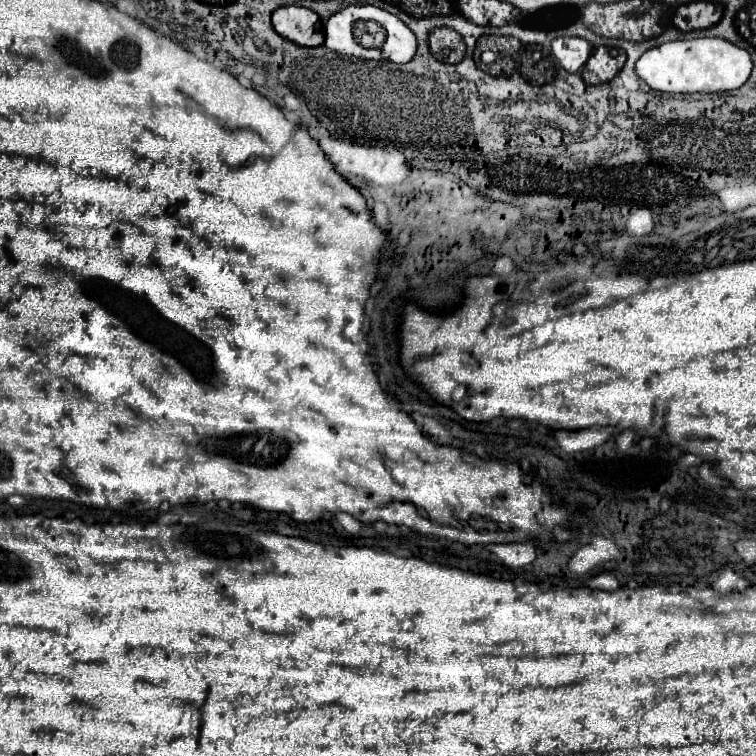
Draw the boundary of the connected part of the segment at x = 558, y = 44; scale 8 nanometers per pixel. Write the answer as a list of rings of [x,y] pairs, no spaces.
[[[558,37],[552,41],[552,53],[568,73],[578,73],[588,61],[592,45],[580,37]]]

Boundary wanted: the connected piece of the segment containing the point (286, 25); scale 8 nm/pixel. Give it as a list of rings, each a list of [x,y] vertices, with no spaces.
[[[288,5],[272,13],[274,29],[288,41],[302,47],[318,47],[324,43],[322,19],[304,7]]]

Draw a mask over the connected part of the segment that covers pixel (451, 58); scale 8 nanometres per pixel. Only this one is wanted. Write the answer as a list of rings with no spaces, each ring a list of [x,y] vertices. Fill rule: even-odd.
[[[438,27],[428,35],[428,47],[434,59],[442,63],[458,63],[464,59],[466,43],[454,29]]]

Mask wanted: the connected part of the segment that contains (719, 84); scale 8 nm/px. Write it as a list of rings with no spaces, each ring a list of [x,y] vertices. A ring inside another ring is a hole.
[[[702,37],[702,39],[690,39],[690,41],[670,41],[660,47],[648,49],[638,61],[636,61],[636,73],[638,77],[654,89],[656,85],[664,89],[654,89],[654,91],[664,91],[664,93],[724,93],[742,87],[752,71],[752,61],[750,53],[746,49],[740,49],[726,39],[718,37]]]

